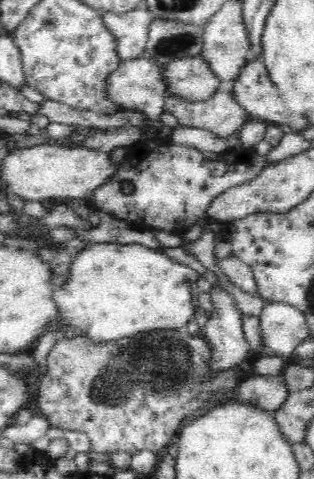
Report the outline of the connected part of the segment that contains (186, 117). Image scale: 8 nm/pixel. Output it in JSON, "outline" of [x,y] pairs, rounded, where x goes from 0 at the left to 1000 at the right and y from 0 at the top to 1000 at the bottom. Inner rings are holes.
{"outline":[[[697,177],[678,198],[669,198],[646,211],[608,215],[605,211],[583,211],[561,203],[529,203],[522,232],[541,234],[557,244],[573,263],[621,265],[627,271],[666,271],[704,288],[726,284],[732,278],[761,276],[764,265],[787,253],[793,238],[780,225],[748,209],[732,180]]]}

